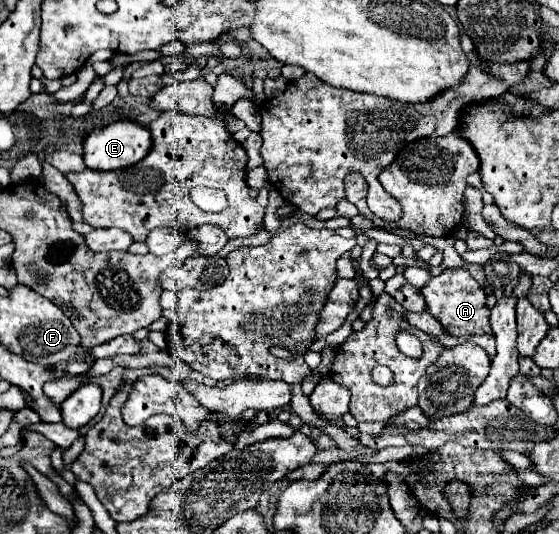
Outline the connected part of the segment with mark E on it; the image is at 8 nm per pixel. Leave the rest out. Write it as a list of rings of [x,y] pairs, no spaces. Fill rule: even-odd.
[[[118,121],[98,131],[92,131],[84,139],[84,163],[88,169],[94,169],[94,171],[126,169],[140,163],[150,153],[150,149],[152,149],[152,137],[148,129],[132,121]]]

